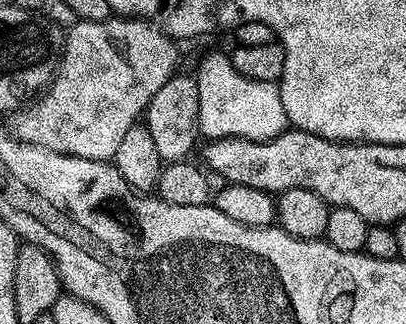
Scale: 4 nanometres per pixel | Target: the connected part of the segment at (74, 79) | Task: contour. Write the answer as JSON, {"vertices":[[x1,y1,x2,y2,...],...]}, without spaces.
{"vertices":[[109,18,102,22,77,20,66,32,64,56,47,92,35,103,36,113,20,124,18,135,43,148,78,158,111,161,116,155,126,130,145,115,150,98,177,71,180,52,177,41,151,20,143,18]]}

